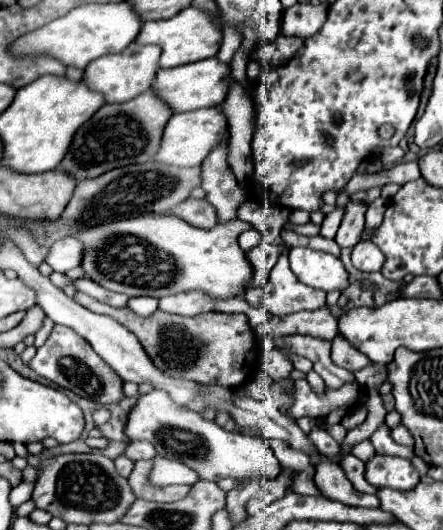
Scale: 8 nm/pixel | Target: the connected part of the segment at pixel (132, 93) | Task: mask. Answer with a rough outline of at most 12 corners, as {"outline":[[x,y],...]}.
{"outline":[[133,42],[85,68],[109,104],[147,92],[161,48]]}

